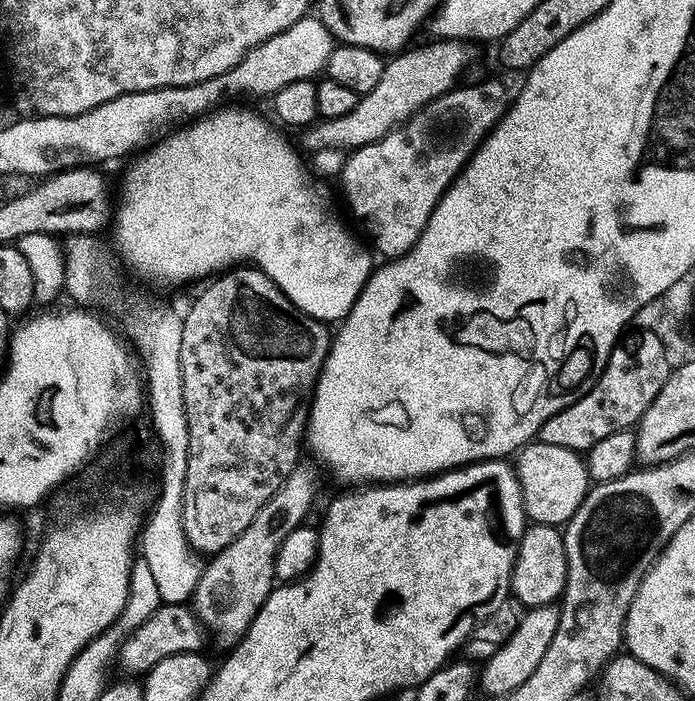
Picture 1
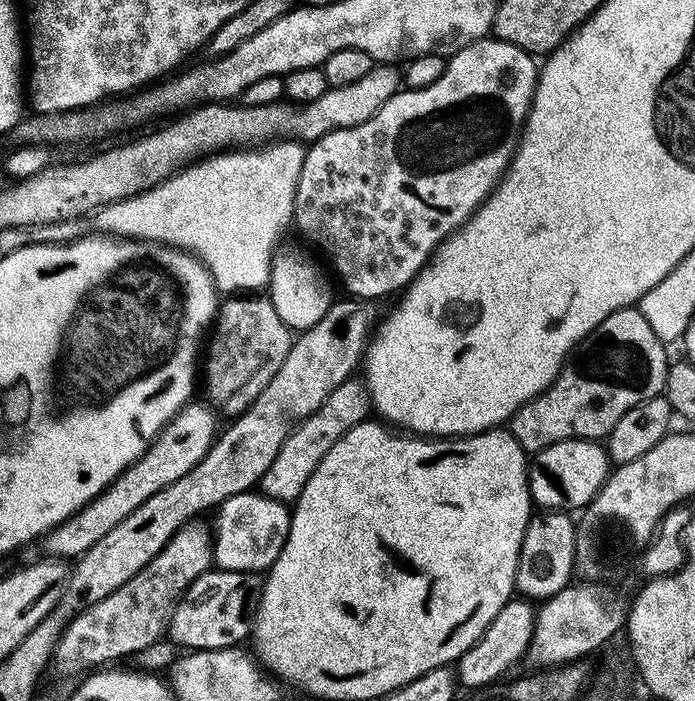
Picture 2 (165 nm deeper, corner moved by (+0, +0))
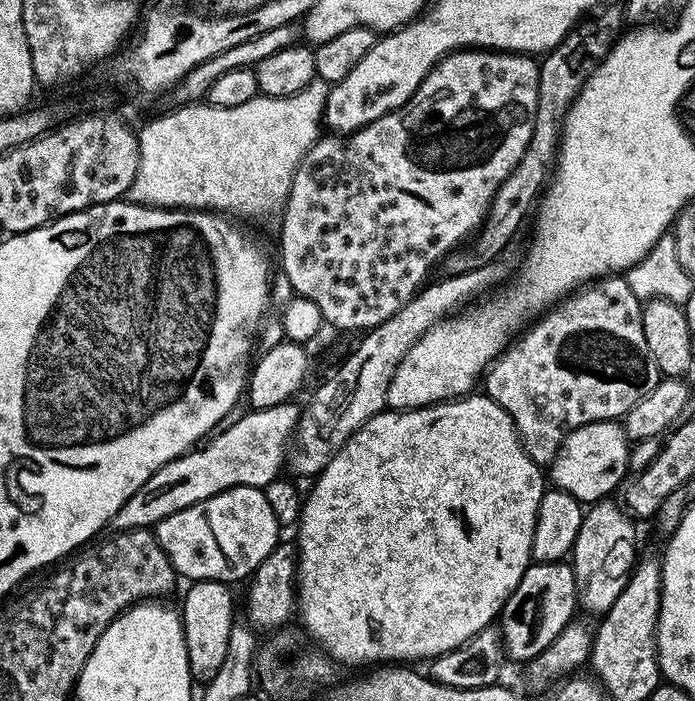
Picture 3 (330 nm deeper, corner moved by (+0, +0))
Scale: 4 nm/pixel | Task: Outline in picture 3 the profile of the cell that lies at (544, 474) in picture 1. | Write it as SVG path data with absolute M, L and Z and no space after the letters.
M599 420L593 424L587 424L581 428L575 428L570 435L560 443L558 454L554 457L550 465L550 480L552 480L559 491L570 494L575 500L579 500L581 505L591 506L598 500L602 500L613 495L612 491L616 487L619 489L625 483L624 475L629 475L628 454L630 451L630 441L625 434L623 427L615 420Z

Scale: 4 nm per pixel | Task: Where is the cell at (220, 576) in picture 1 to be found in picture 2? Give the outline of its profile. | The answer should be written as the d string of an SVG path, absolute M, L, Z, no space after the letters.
M349 378L340 384L326 398L326 402L317 412L312 414L298 425L288 435L286 442L282 444L282 450L278 450L278 458L270 462L270 470L260 479L259 487L263 495L272 500L281 502L295 502L302 494L306 482L310 482L310 474L318 470L318 464L322 458L347 434L355 424L361 424L369 415L370 401L368 398L367 383Z

